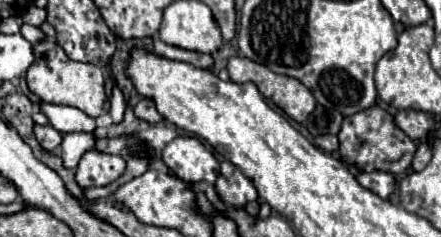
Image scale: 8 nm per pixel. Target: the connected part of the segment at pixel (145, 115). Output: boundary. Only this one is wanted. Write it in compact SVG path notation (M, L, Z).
M141 99L137 105L135 105L135 115L143 121L149 121L149 123L161 123L163 117L159 115L159 111L155 109L155 103L151 99Z

